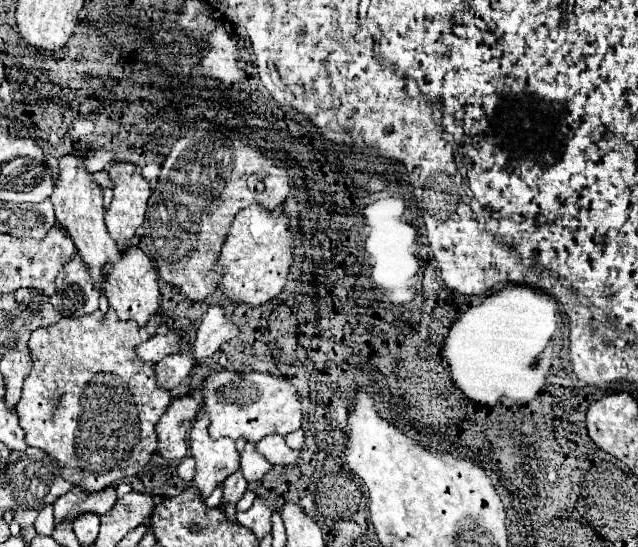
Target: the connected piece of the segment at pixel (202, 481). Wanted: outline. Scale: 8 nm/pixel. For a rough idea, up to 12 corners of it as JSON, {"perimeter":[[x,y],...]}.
{"perimeter":[[199,414],[189,434],[201,498],[241,462],[235,442],[213,440]]}

